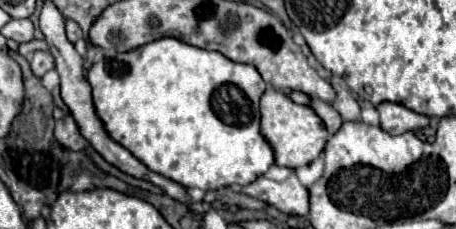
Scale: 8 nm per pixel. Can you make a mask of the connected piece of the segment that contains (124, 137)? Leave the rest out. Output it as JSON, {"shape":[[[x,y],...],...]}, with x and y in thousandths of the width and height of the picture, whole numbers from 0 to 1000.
{"shape":[[[353,166],[204,279],[191,349],[204,384],[204,454],[239,594],[283,646],[327,742],[406,821],[432,812],[458,838],[511,803],[537,812],[577,769],[603,707],[599,646],[568,559],[568,428],[581,402],[581,358],[550,279],[507,271],[480,227],[445,218],[388,166]]]}

